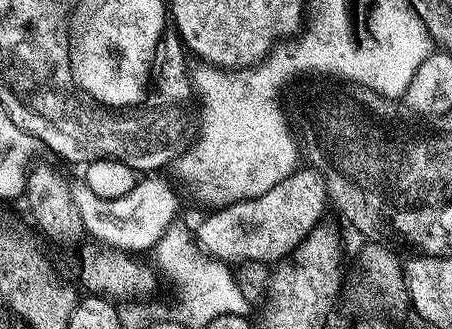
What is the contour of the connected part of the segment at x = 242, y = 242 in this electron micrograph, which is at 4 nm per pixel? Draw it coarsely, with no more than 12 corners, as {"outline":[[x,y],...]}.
{"outline":[[301,169],[214,210],[195,234],[226,265],[276,264],[322,222],[326,192]]}

